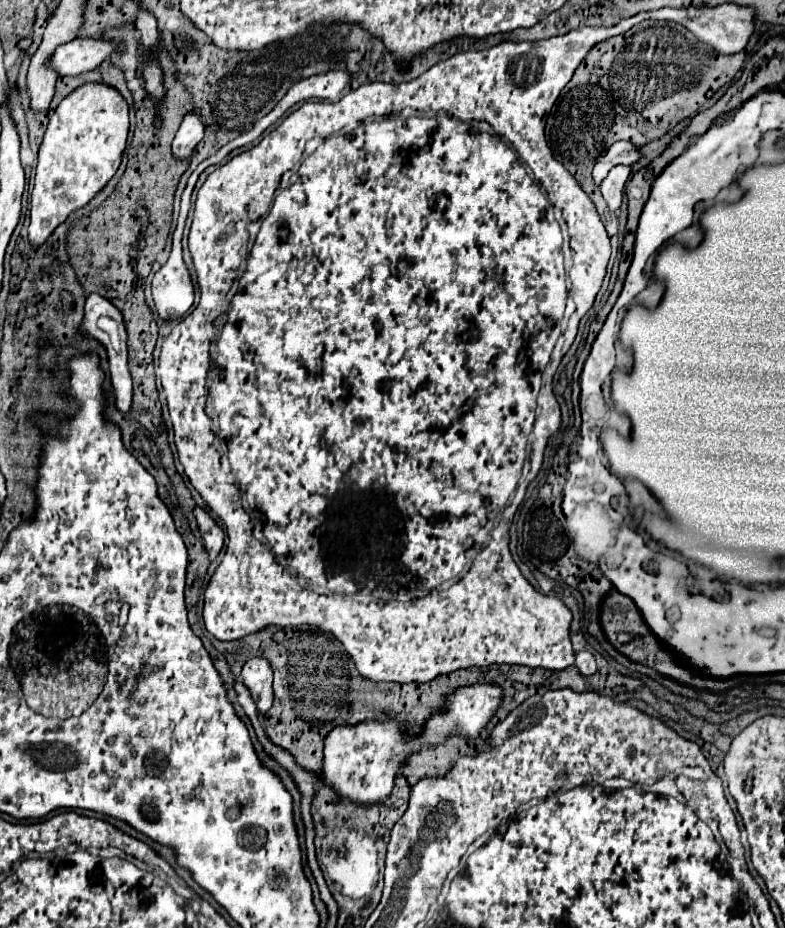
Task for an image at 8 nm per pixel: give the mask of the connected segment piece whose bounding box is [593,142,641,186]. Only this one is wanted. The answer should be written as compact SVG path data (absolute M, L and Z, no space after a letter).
M615 142L607 150L607 154L593 168L595 184L599 186L613 166L617 166L617 164L635 164L639 160L639 156L641 156L639 148L635 148L631 142Z

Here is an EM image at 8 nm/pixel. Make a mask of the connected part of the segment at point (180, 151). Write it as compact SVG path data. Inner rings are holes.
M187 114L173 140L173 156L179 160L187 160L193 148L201 142L201 138L203 138L203 122L195 114Z

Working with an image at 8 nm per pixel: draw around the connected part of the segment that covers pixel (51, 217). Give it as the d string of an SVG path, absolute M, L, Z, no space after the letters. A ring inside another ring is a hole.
M95 82L79 86L63 98L49 120L39 148L29 224L29 244L33 248L43 246L43 240L47 240L53 230L69 218L69 214L89 204L115 176L127 146L127 134L129 106L123 94L113 86Z

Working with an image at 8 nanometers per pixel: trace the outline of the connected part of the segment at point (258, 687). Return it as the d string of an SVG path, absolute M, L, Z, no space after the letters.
M251 658L245 662L241 678L245 686L251 690L251 696L257 704L259 712L267 712L273 702L273 670L265 658Z

